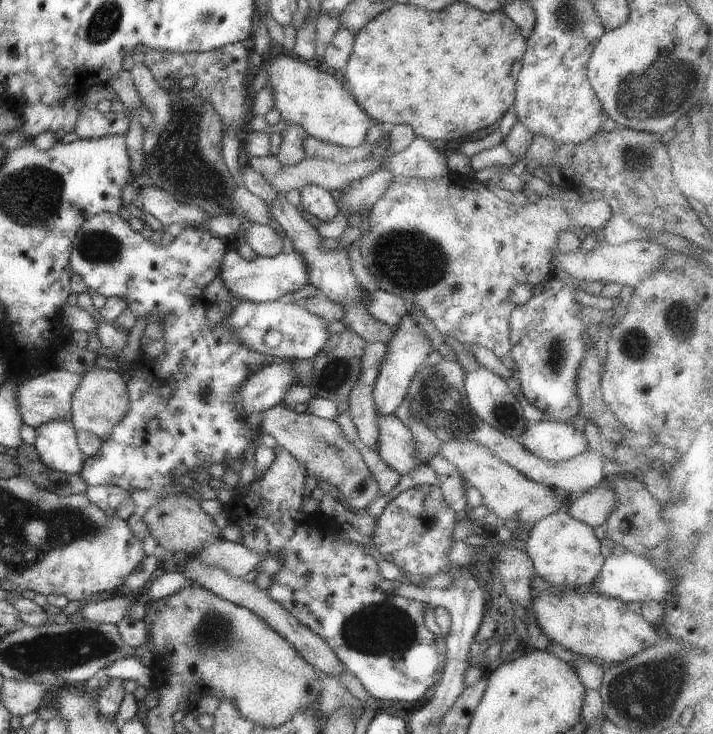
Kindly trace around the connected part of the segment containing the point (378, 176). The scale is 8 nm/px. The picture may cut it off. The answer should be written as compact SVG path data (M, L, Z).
M378 169L370 176L363 177L360 182L351 185L342 192L339 204L340 210L345 210L349 217L351 210L364 215L395 182L395 175L388 169Z

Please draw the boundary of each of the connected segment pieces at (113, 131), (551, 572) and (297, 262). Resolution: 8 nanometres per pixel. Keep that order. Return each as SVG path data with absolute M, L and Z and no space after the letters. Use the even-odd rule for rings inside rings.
M82 105L74 130L78 139L90 139L107 135L127 135L130 124L130 118L126 114L99 112Z
M560 510L541 519L530 528L526 540L526 555L532 560L535 575L554 588L589 588L597 580L605 564L601 554L601 540L588 524L575 520L568 510Z
M296 249L274 257L258 257L255 260L244 260L234 250L225 255L221 274L218 276L231 293L243 301L266 303L277 301L284 294L298 291L309 284L309 266Z

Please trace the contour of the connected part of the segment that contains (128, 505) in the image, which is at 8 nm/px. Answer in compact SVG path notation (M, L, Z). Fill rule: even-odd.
M90 485L85 496L105 514L122 521L128 521L128 518L137 512L131 494L118 486Z

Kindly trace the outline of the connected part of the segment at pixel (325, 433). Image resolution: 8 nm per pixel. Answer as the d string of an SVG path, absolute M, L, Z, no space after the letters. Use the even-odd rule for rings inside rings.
M284 404L270 408L262 414L263 422L260 428L262 434L274 437L277 446L290 452L309 476L326 481L337 488L340 500L347 508L364 510L373 500L381 496L378 482L373 478L361 456L361 446L349 442L336 421L322 419L311 413L297 414Z

